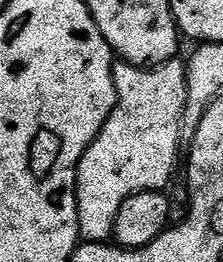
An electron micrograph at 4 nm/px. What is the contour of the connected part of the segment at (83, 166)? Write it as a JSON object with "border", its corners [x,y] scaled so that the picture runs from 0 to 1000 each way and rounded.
{"border":[[[776,225],[740,248],[641,263],[614,248],[507,244],[520,405],[422,546],[341,641],[341,786],[359,912],[466,927],[502,905],[529,790],[605,737],[749,725],[807,584],[834,347],[839,244]]]}

